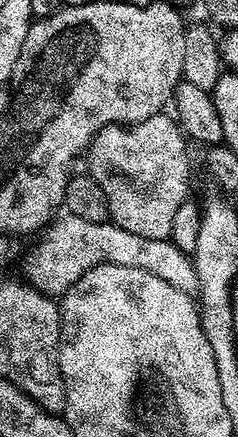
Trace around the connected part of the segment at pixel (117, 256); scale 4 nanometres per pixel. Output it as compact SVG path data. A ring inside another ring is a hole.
M62 216L53 222L46 231L46 238L26 257L25 280L42 293L61 295L68 292L76 279L93 265L136 267L164 279L164 283L172 283L172 287L180 291L191 295L198 293L198 275L191 254L180 251L173 240L144 239L144 235L132 235L132 231L124 231L124 227L110 221L88 223L88 219Z

